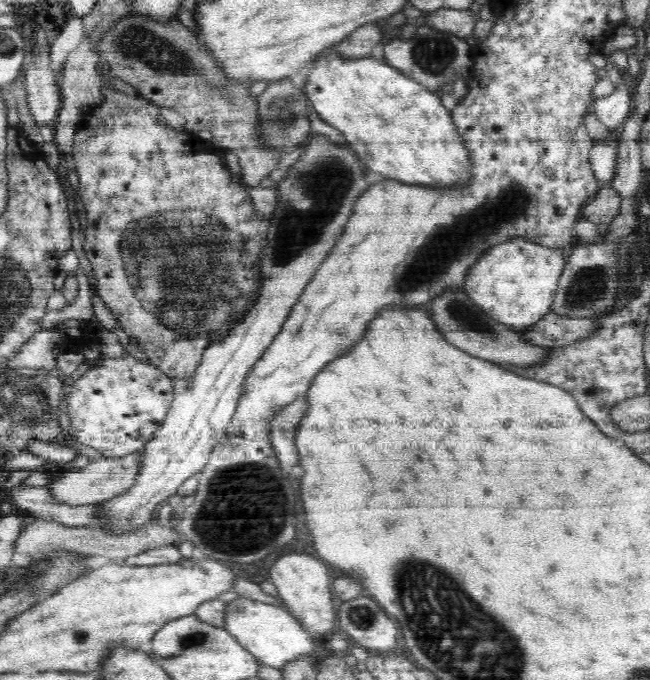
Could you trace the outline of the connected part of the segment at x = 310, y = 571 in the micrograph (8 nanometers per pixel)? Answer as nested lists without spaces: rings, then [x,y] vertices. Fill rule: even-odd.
[[[288,554],[274,562],[268,570],[271,583],[278,589],[278,598],[282,606],[306,627],[314,632],[319,640],[324,640],[337,630],[337,601],[332,594],[332,577],[326,564],[318,556],[312,554]]]

